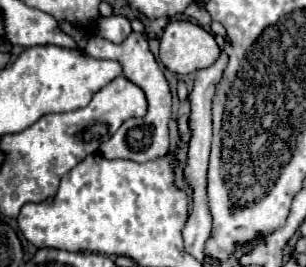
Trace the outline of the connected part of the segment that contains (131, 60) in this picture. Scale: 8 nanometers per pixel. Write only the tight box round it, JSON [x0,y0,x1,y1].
[85,33,171,163]

